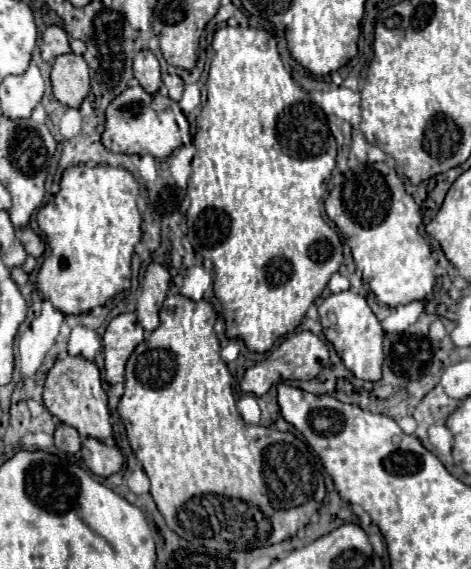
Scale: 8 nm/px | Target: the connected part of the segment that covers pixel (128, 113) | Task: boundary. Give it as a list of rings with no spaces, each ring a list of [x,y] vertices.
[[[140,85],[126,89],[116,97],[106,111],[106,131],[102,143],[114,153],[126,155],[152,155],[166,159],[174,149],[192,142],[189,123],[178,103],[160,93],[148,95]]]

